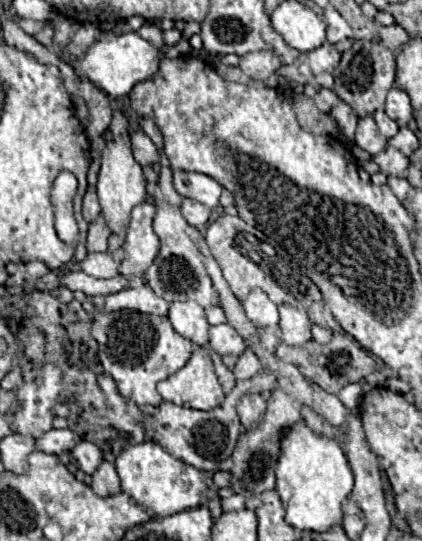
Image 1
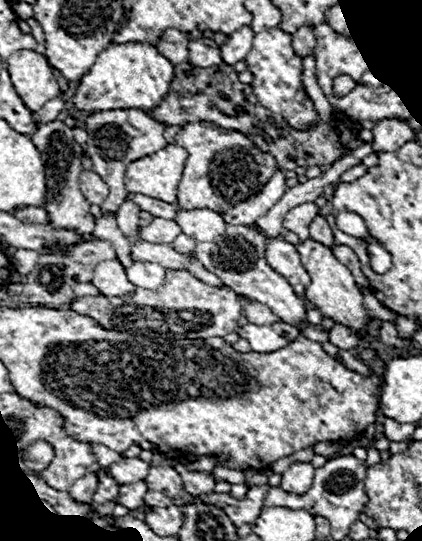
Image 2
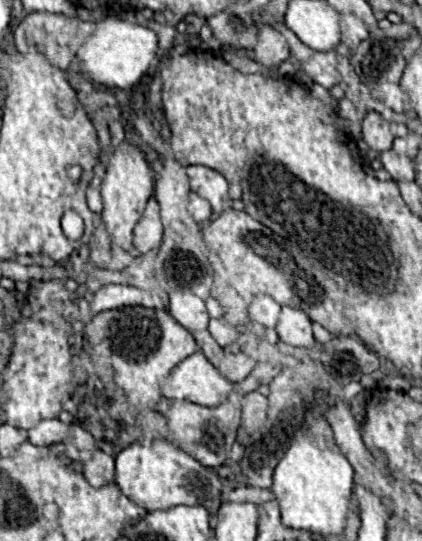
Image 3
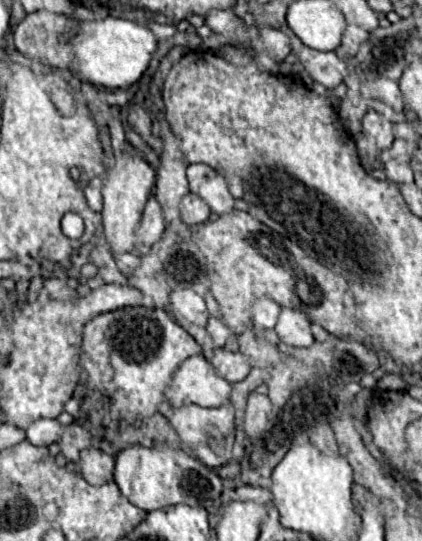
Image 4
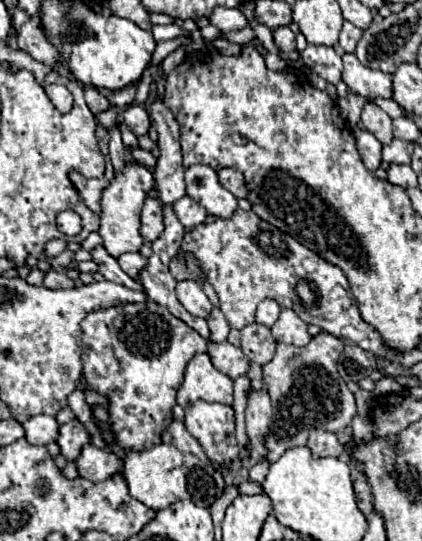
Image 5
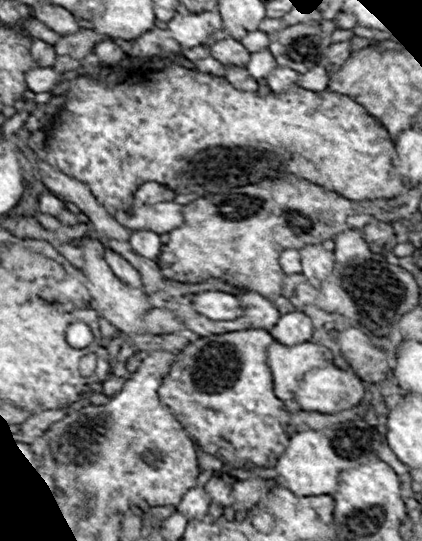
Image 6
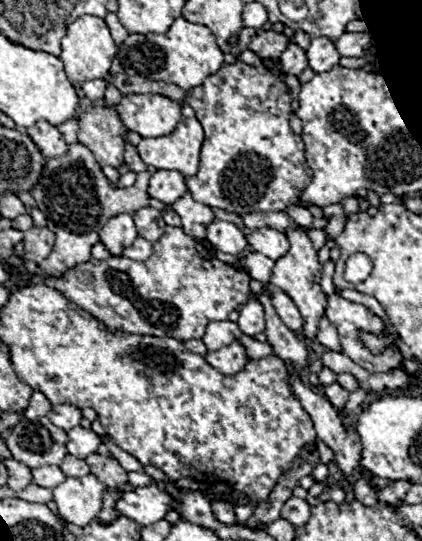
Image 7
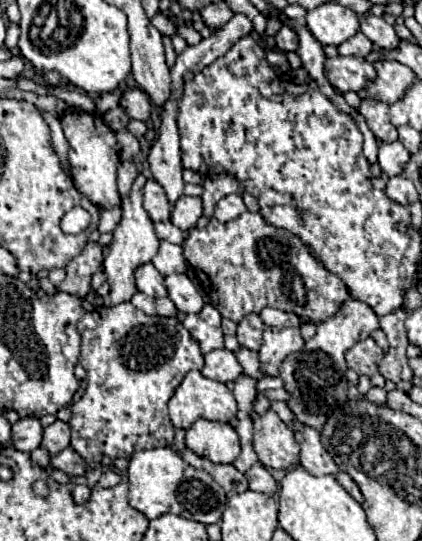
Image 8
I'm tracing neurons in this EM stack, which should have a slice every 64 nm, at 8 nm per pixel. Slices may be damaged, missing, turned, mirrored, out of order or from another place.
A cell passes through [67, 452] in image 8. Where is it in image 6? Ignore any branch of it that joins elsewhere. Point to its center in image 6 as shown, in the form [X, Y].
[245, 495]

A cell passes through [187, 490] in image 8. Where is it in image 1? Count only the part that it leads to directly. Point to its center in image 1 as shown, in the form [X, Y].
[149, 475]

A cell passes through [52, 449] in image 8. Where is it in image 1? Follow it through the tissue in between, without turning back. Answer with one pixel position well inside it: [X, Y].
[87, 455]

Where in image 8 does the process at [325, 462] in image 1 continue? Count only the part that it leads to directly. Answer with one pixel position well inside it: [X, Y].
[331, 526]

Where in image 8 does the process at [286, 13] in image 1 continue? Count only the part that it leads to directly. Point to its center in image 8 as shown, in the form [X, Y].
[331, 24]

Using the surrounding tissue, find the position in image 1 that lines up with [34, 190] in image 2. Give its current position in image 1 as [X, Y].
[301, 446]

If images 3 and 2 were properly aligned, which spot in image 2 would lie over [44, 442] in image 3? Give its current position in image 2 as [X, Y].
[237, 33]

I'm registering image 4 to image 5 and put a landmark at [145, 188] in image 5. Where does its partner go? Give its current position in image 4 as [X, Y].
[148, 184]

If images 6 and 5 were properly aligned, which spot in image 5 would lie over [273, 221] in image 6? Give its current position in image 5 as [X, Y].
[284, 275]

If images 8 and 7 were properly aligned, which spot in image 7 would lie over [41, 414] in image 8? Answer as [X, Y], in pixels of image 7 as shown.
[319, 76]

